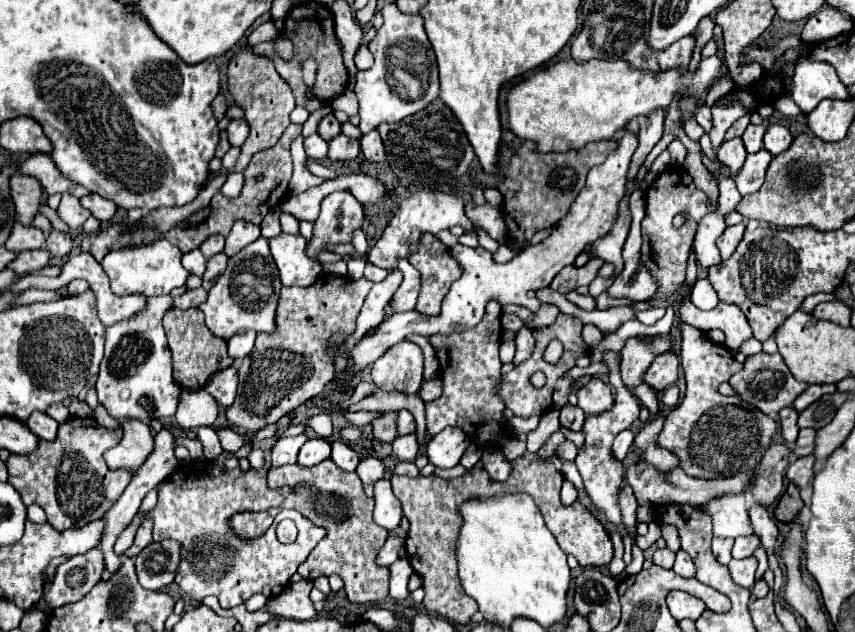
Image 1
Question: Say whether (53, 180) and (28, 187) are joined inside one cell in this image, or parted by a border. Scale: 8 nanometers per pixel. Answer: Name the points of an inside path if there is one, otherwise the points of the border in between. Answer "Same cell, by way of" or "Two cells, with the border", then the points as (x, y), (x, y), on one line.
Two cells, with the border (16, 172), (25, 174), (26, 176), (34, 177), (36, 180), (38, 180), (38, 182), (42, 185), (44, 196)

